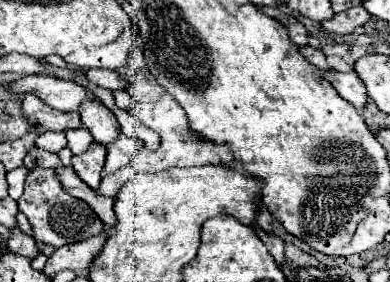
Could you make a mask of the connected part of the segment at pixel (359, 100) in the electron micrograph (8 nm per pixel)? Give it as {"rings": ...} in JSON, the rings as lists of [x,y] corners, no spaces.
{"rings":[[[330,69],[330,71],[326,71],[322,77],[324,77],[326,81],[330,81],[330,85],[338,91],[338,95],[340,95],[342,99],[350,101],[350,103],[362,113],[362,109],[364,109],[364,105],[366,105],[368,99],[366,99],[366,89],[362,87],[356,71],[344,73],[344,71]]]}

